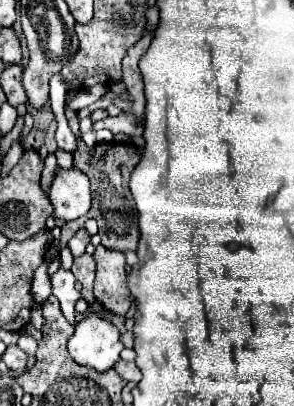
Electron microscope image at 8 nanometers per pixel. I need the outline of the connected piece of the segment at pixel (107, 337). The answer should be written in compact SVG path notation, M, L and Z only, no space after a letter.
M91 312L81 322L77 322L75 334L69 338L67 348L77 364L105 372L119 360L119 354L125 348L119 338L121 332L113 322Z

